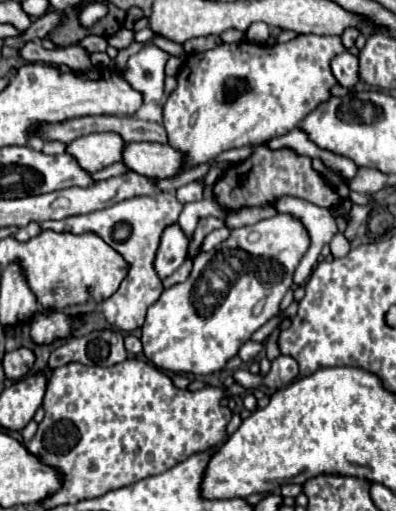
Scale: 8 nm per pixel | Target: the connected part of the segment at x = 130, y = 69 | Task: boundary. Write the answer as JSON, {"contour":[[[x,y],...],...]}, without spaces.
{"contour":[[[145,45],[139,53],[131,55],[125,69],[121,71],[123,79],[143,95],[143,103],[159,101],[165,89],[165,63],[171,55],[159,49],[157,45]]]}

